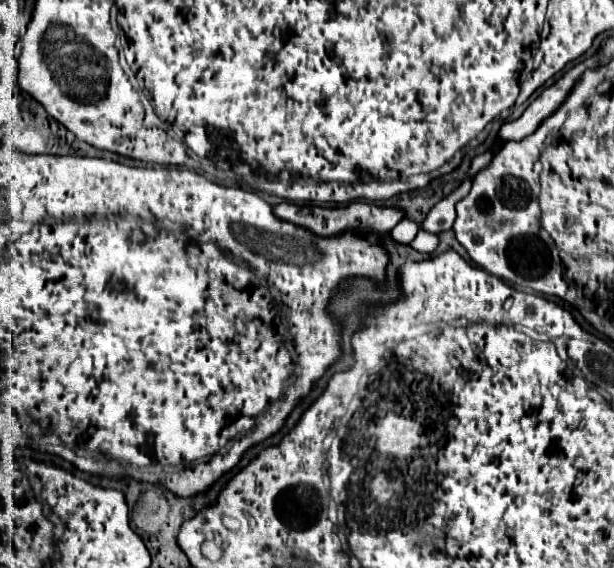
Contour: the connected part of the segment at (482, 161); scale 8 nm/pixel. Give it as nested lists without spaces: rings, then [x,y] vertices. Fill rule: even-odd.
[[[485,152],[485,154],[481,154],[481,156],[477,156],[477,158],[473,158],[473,162],[471,162],[471,170],[469,170],[469,174],[473,176],[473,174],[477,174],[479,170],[483,170],[483,168],[487,168],[493,159],[493,154],[491,152]]]

